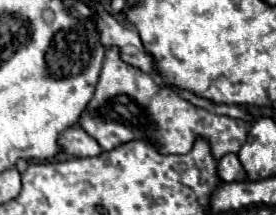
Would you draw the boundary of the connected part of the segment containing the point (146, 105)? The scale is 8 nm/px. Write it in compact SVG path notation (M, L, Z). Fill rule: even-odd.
M115 48L105 56L95 96L83 112L79 126L107 152L133 140L147 140L159 154L187 154L193 144L203 138L209 142L213 158L221 160L225 154L237 154L247 140L247 124L243 120L209 112L183 100L177 92L161 88L151 74L125 64Z

